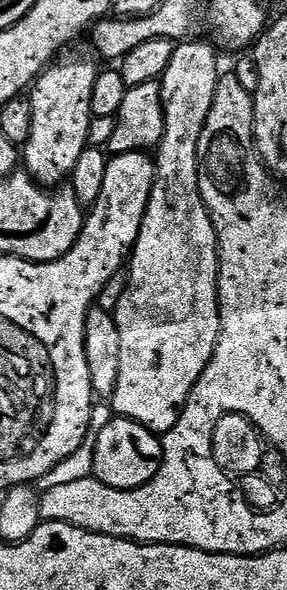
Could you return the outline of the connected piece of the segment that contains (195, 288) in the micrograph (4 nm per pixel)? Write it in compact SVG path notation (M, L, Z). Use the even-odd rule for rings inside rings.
M184 40L177 45L174 57L170 60L170 68L166 68L163 78L159 81L160 99L164 104L164 135L154 154L156 179L152 185L146 216L142 220L142 228L136 241L136 247L132 249L130 255L132 271L128 274L128 287L125 288L124 295L117 300L116 306L114 305L116 323L118 324L120 359L118 360L118 388L114 388L114 396L110 399L112 412L113 415L129 418L142 424L157 436L164 435L170 428L174 428L174 424L178 424L180 409L186 404L198 376L202 376L206 364L210 364L220 335L220 251L216 248L216 229L208 214L206 204L202 200L202 192L198 188L198 140L202 140L202 128L206 128L206 116L210 116L210 108L214 104L214 92L218 88L221 78L217 71L215 59L218 55L217 47L208 40L205 42L192 41Z

